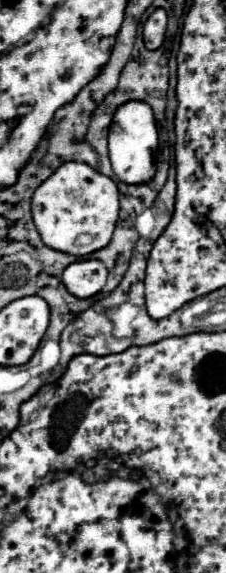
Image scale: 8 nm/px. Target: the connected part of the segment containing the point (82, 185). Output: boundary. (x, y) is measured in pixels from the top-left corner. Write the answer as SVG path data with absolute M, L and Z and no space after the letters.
M64 162L32 196L34 224L46 246L74 256L88 256L110 242L120 210L118 198L120 192L108 176L82 162Z

